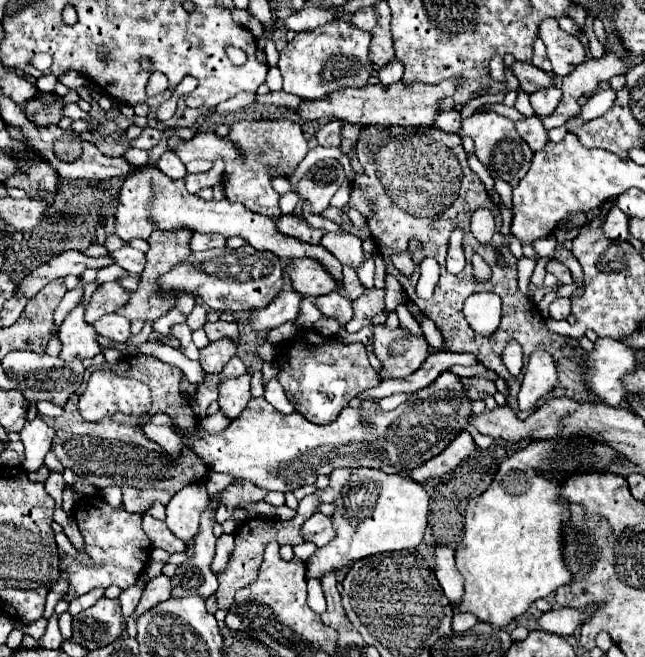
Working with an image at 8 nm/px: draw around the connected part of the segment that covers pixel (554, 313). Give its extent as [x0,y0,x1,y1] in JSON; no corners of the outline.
[550,298,570,320]

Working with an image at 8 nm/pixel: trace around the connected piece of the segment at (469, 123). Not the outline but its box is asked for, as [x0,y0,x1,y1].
[462,112,534,182]

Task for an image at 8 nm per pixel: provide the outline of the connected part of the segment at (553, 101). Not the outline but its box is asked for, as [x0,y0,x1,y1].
[530,86,562,118]

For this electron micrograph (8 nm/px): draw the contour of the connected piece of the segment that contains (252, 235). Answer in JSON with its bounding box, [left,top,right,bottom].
[114,168,342,284]

